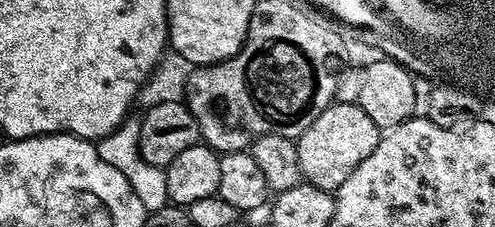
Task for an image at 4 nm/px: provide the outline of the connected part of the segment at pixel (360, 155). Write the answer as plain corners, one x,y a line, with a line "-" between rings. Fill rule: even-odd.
336,101
302,135
295,138
298,153
298,167
301,168
303,180
319,189
335,191
350,179
350,174
370,156
370,151
378,147
382,136
381,129
371,121
370,115
362,111
358,104

